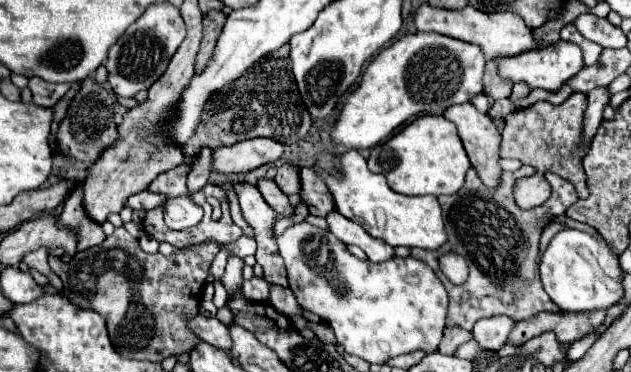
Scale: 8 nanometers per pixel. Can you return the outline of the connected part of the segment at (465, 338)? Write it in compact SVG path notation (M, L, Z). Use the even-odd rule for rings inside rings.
M446 328L444 330L444 336L442 336L442 342L438 348L442 348L444 354L454 354L456 348L464 342L470 342L472 340L472 334L462 330L462 328Z

